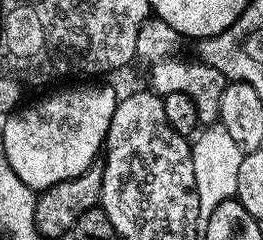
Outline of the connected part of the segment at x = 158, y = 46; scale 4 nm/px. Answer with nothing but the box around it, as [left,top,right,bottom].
[136,16,226,126]

